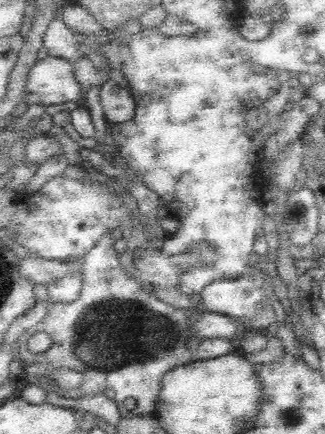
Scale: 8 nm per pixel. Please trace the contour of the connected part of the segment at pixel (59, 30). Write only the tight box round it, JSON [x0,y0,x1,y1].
[44,19,83,62]

